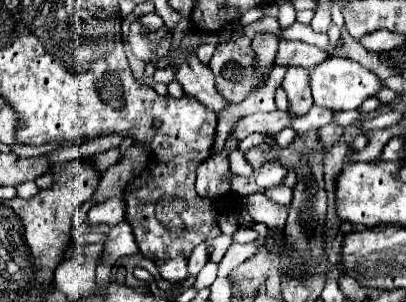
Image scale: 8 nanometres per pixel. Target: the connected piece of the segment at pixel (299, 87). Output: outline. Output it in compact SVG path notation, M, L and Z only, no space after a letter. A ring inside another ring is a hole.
M289 67L283 79L283 89L289 99L289 115L303 115L311 109L309 73L303 67Z

